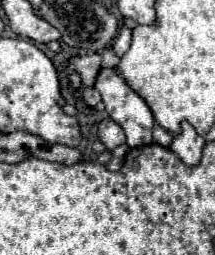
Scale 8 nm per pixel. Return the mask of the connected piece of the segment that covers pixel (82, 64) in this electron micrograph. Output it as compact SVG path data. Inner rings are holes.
M86 54L86 56L76 56L68 64L68 72L78 72L82 76L82 84L86 88L94 86L94 80L100 70L100 54Z

